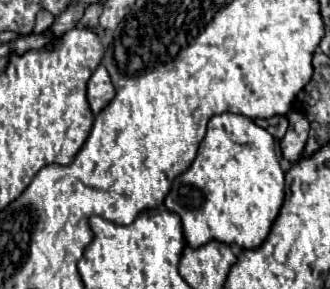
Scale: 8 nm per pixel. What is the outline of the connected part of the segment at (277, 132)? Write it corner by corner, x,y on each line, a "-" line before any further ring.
274,115
270,119
256,119
254,123
260,125
262,129
266,129
276,139
282,139
284,133
286,133
286,129
288,129
288,119
284,115

